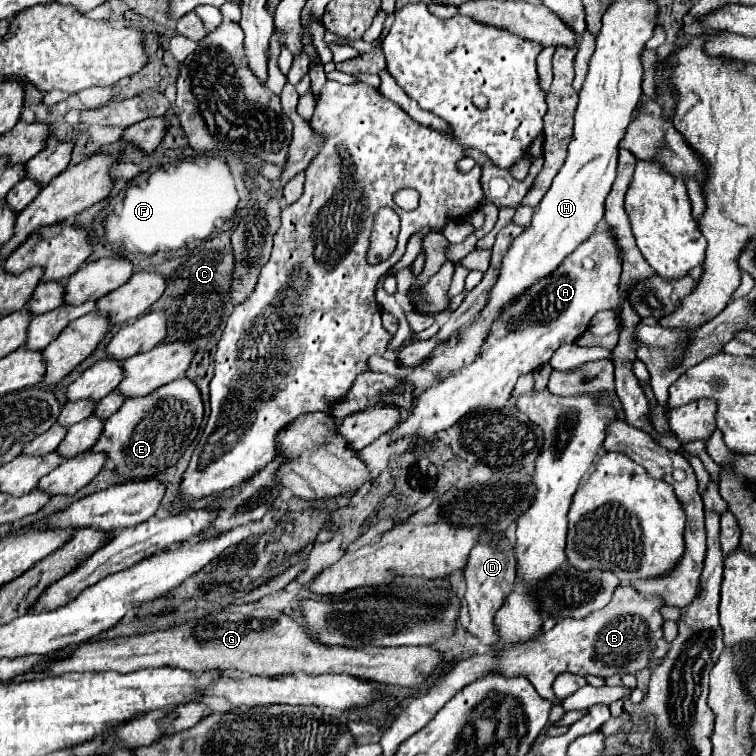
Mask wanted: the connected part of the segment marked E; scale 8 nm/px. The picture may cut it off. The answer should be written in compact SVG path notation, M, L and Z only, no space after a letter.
M178 378L152 394L128 398L124 406L106 420L104 432L92 452L104 452L116 466L116 472L124 474L128 480L152 478L178 462L194 442L202 416L204 406L198 386L190 378Z

